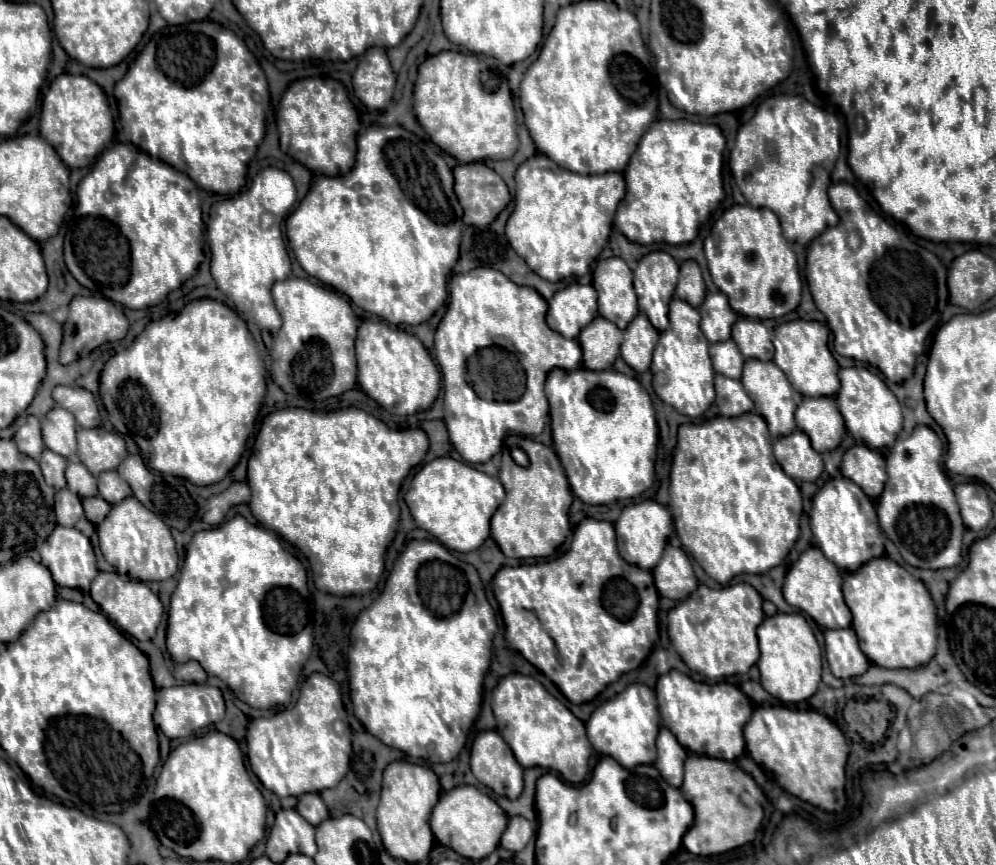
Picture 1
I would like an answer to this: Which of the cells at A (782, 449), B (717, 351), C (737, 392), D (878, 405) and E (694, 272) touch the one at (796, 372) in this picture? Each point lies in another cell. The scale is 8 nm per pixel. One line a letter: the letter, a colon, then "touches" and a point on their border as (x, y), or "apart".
A: apart
B: apart
C: apart
D: touches (839, 381)
E: apart

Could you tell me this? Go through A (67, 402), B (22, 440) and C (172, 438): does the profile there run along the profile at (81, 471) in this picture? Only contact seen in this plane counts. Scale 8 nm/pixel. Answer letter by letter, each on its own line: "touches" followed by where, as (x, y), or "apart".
A: apart
B: apart
C: apart

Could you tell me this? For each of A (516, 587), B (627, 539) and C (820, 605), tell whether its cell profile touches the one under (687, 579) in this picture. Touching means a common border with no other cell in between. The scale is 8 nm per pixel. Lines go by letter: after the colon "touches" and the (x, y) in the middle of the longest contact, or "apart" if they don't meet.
A: touches (653, 582)
B: touches (660, 557)
C: apart

